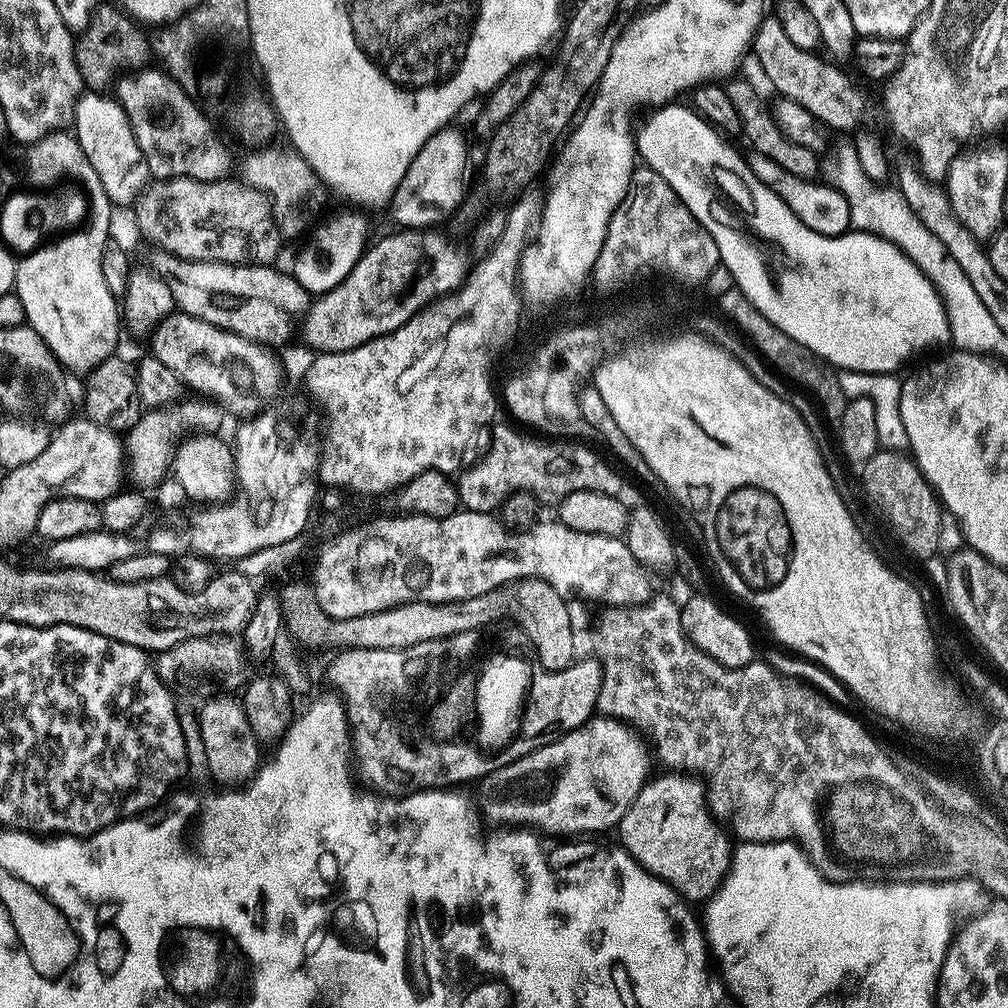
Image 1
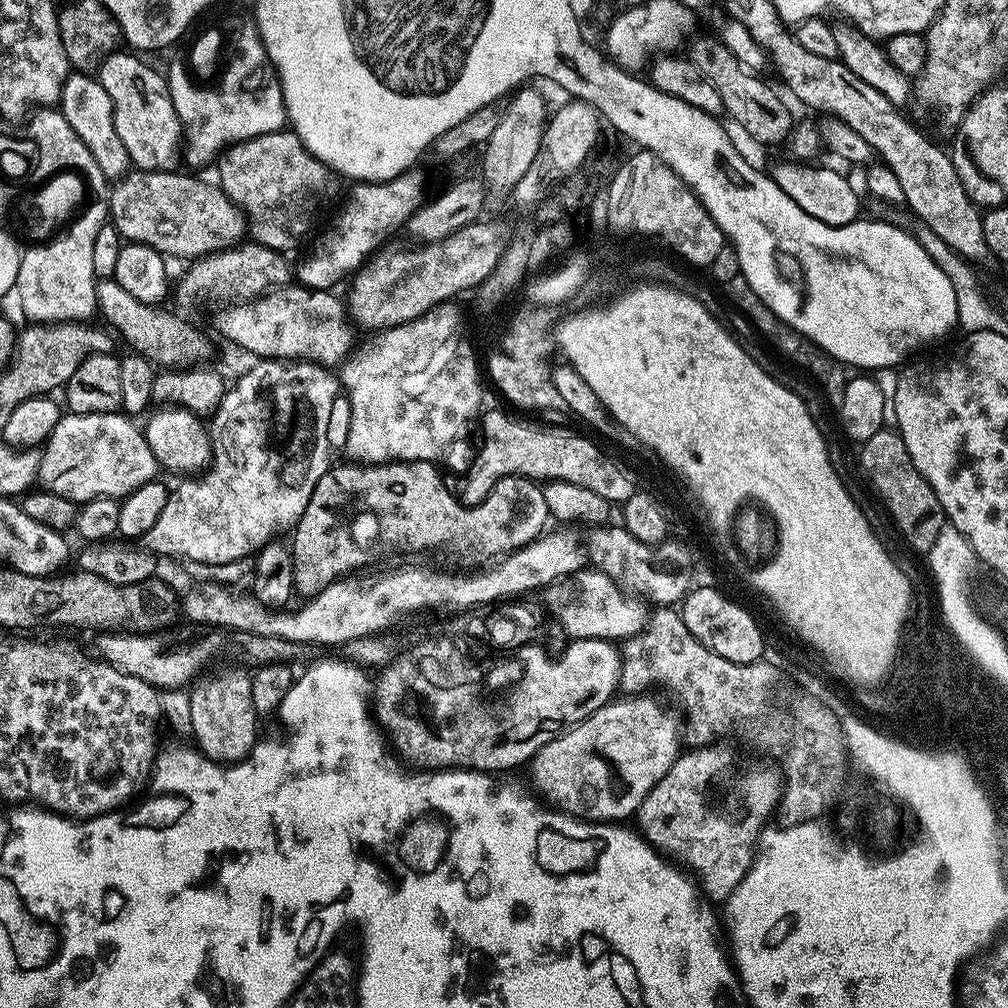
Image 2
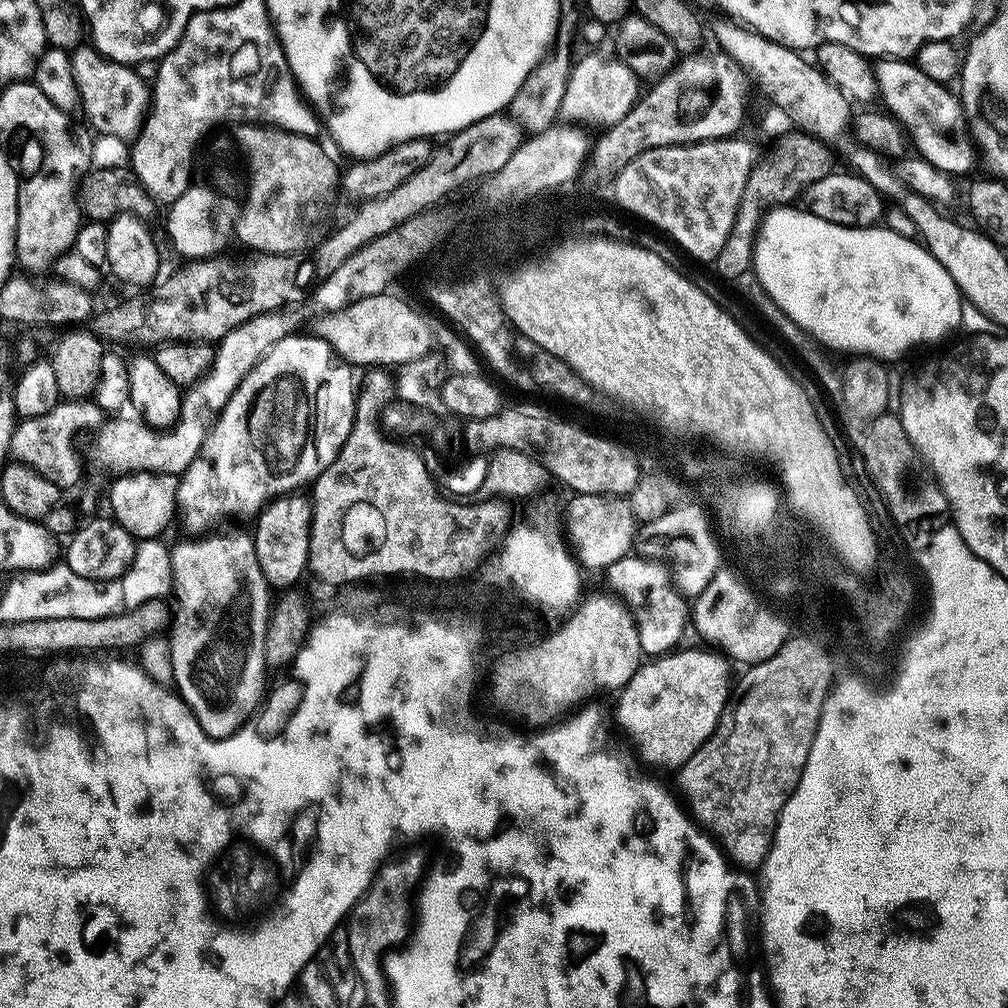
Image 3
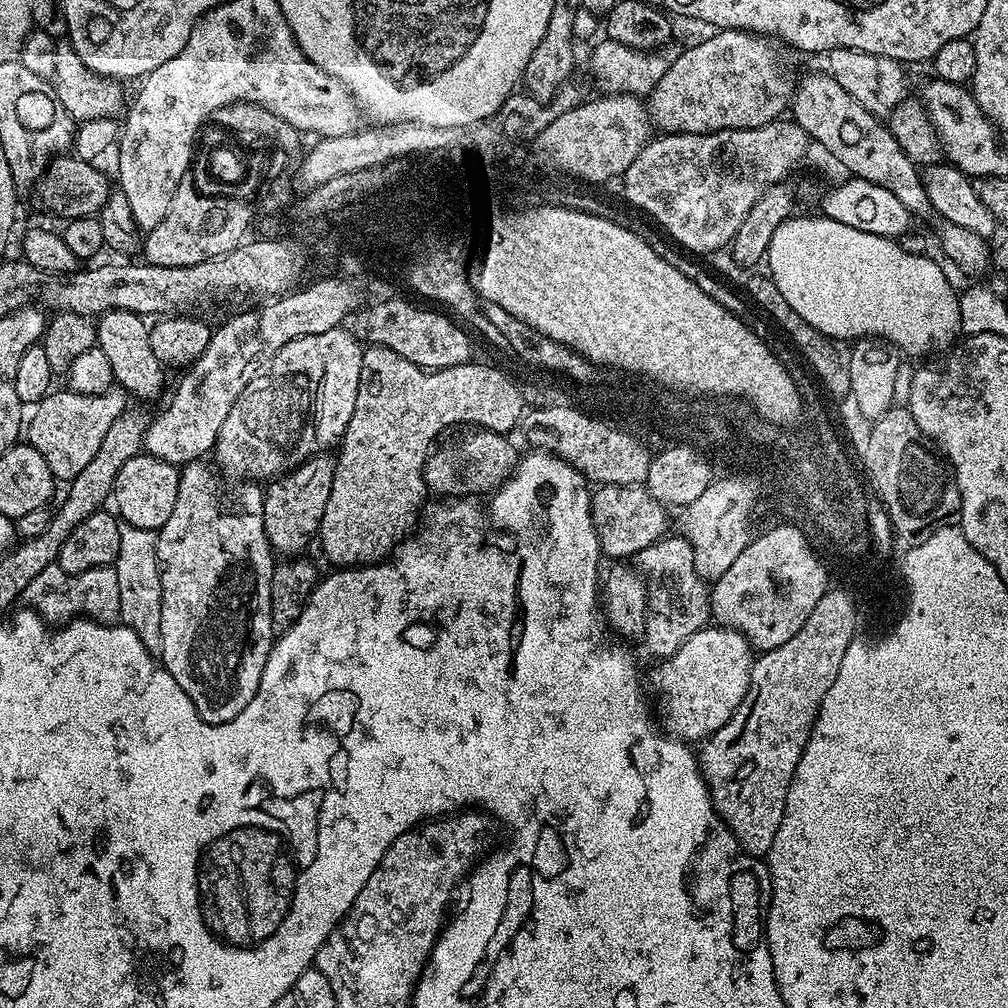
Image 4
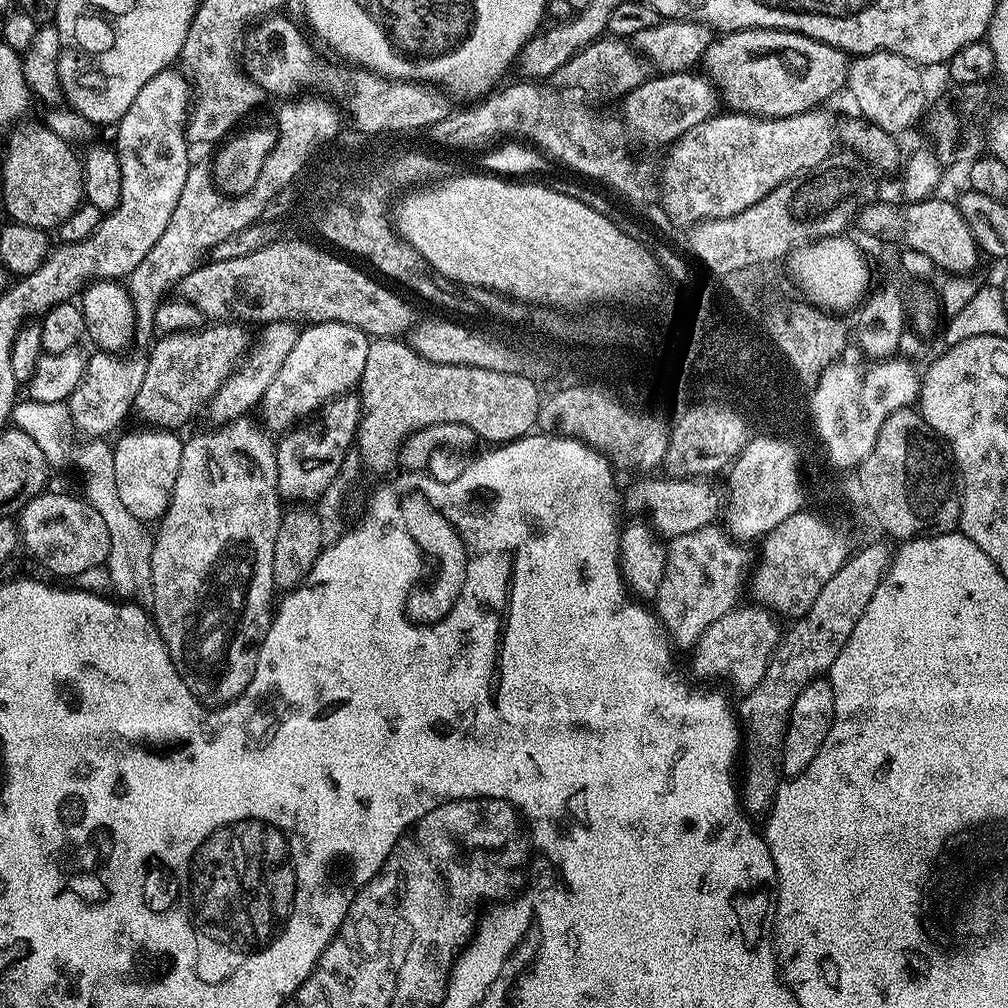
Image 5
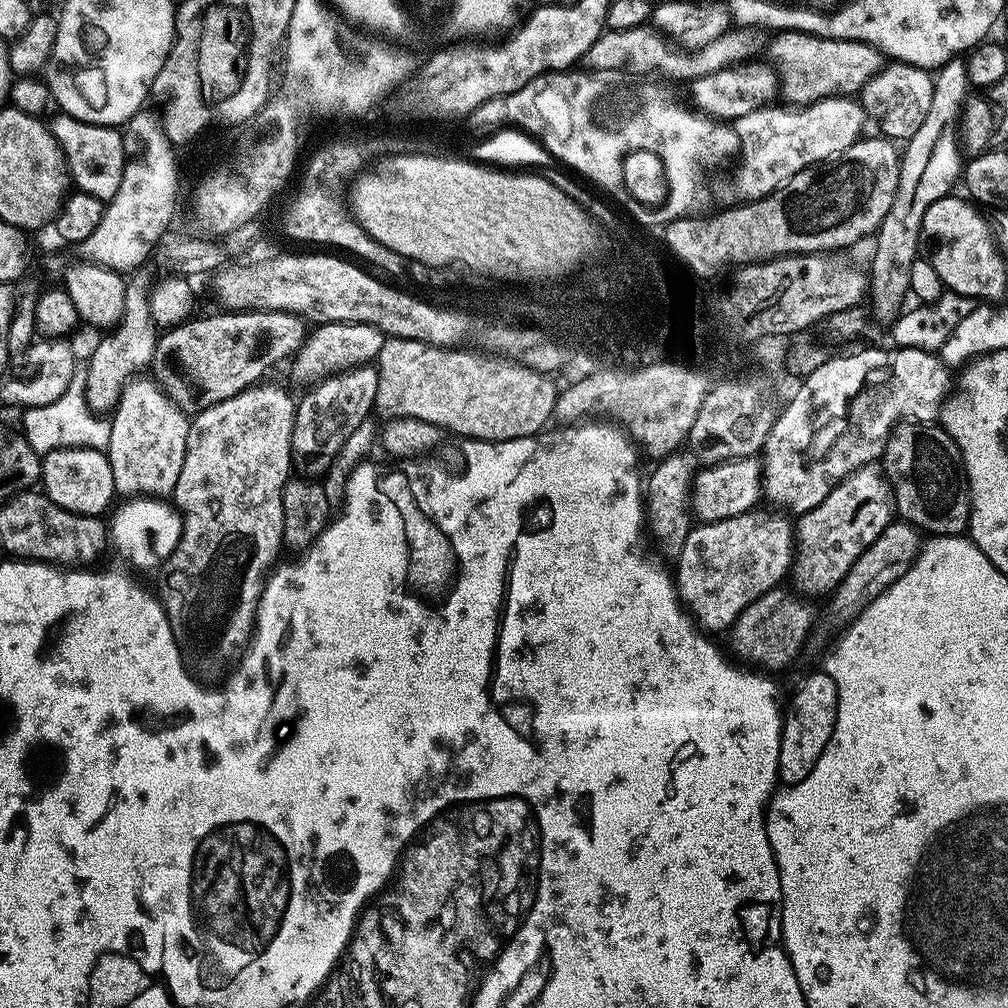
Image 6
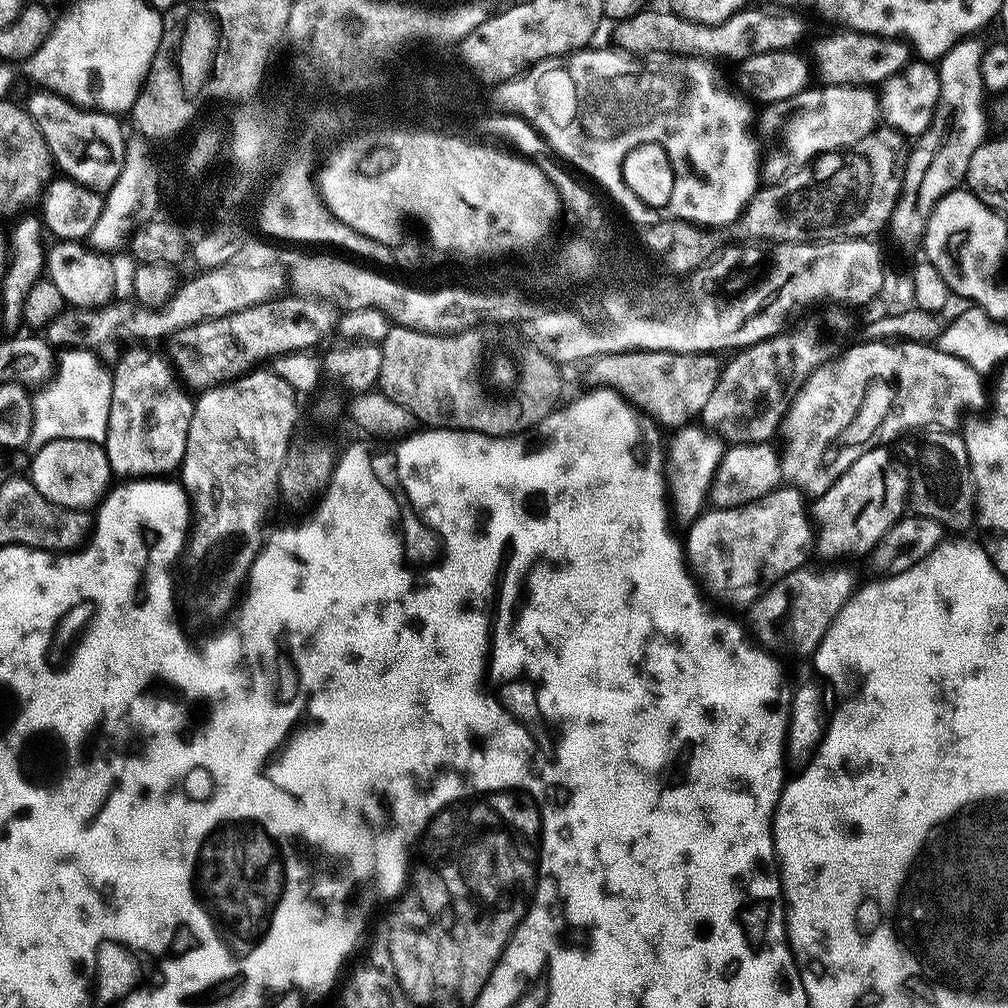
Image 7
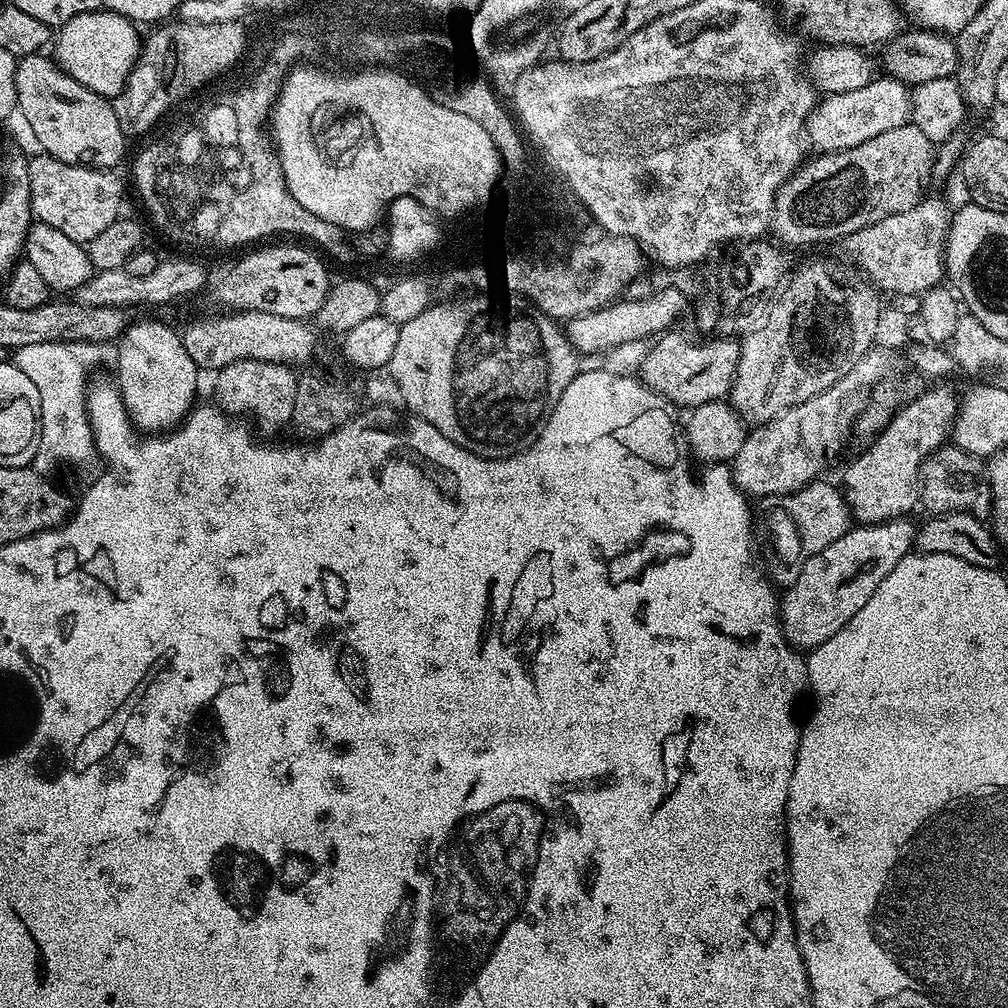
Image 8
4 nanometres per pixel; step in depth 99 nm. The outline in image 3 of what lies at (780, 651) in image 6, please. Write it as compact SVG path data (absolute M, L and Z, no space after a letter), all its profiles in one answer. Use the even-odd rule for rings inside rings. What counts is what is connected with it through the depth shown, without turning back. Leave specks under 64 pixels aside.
M688 648L685 652L673 650L641 663L634 678L630 678L630 682L626 682L626 686L615 697L616 720L620 723L621 730L636 747L637 754L656 768L678 770L683 766L708 741L710 734L716 732L720 715L724 713L724 707L729 702L729 661L719 651L700 648Z

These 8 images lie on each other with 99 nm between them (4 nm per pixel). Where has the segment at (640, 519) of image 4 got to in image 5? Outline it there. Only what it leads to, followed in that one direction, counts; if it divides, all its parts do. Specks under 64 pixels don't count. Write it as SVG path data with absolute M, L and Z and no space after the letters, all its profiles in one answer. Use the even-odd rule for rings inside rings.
M640 478L636 485L628 492L628 504L634 511L648 512L647 523L661 537L671 538L690 534L694 530L702 530L717 519L721 509L721 497L716 497L716 492L710 483L703 479L671 479L652 480L656 478Z

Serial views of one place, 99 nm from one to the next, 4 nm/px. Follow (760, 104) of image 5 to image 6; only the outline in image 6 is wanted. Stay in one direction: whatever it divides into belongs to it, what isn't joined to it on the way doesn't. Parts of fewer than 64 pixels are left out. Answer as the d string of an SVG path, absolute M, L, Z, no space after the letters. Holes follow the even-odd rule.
M808 32L775 33L768 56L776 67L780 79L780 92L792 106L813 104L828 96L847 96L859 93L873 73L885 67L886 57L868 44L853 40L827 40L824 36L811 36Z

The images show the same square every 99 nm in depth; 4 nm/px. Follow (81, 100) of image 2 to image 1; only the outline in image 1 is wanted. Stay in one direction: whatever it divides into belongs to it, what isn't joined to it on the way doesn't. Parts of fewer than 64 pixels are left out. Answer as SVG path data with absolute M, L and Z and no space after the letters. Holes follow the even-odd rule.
M91 90L83 93L82 110L77 111L74 121L74 135L86 158L90 158L90 166L94 166L94 170L100 175L113 205L120 206L127 200L128 203L135 201L144 191L150 177L148 168L141 159L132 127L124 116L123 106L119 99L109 96Z

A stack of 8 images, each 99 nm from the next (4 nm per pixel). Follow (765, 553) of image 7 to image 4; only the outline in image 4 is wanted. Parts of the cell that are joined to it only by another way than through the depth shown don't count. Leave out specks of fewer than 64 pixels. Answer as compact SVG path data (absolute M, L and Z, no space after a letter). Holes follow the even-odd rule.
M668 534L636 553L634 564L648 586L648 609L642 643L656 655L667 658L680 649L690 634L710 620L710 588L695 569L695 550L680 534Z

